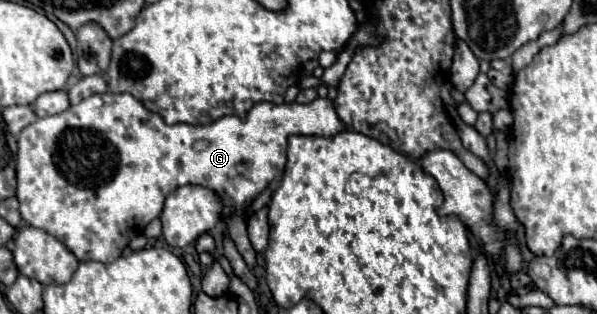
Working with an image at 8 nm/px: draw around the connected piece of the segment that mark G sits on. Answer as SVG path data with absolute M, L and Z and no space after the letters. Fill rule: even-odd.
M104 93L104 101L102 95L90 95L78 105L70 105L64 113L38 119L20 131L16 199L20 203L22 219L62 241L78 261L110 263L118 259L128 243L160 215L166 195L176 187L194 183L214 189L222 197L224 217L228 217L242 211L266 185L282 179L290 135L330 137L342 131L346 131L346 125L338 119L328 99L316 99L308 105L256 103L246 117L226 115L210 125L168 125L130 93Z

